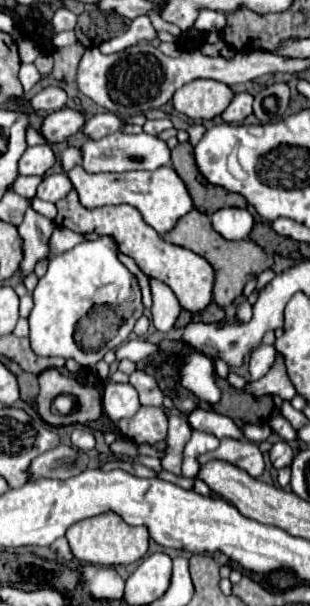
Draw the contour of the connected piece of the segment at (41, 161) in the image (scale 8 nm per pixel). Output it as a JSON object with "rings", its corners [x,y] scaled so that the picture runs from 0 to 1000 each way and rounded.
{"rings":[[[155,239],[90,243],[58,266],[65,289],[148,289],[161,276],[181,269],[181,256]]]}

